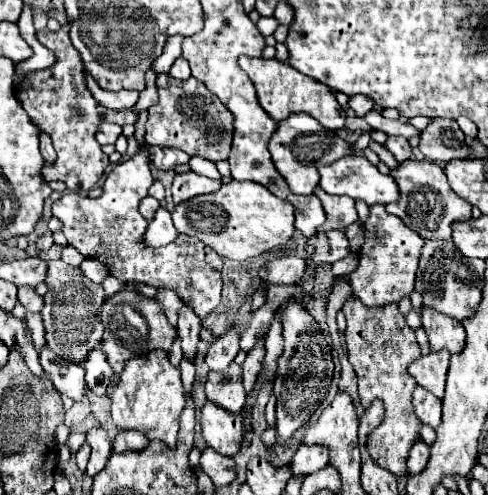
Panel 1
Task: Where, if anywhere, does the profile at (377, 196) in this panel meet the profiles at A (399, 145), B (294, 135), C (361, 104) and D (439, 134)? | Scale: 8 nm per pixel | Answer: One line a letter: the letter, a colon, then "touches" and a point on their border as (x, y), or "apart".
A: apart
B: touches (333, 162)
C: apart
D: apart

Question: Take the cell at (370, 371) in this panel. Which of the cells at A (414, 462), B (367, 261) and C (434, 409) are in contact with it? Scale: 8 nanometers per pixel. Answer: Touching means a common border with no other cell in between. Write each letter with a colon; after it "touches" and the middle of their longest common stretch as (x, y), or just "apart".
A: touches (407, 455)
B: touches (369, 306)
C: touches (413, 406)

